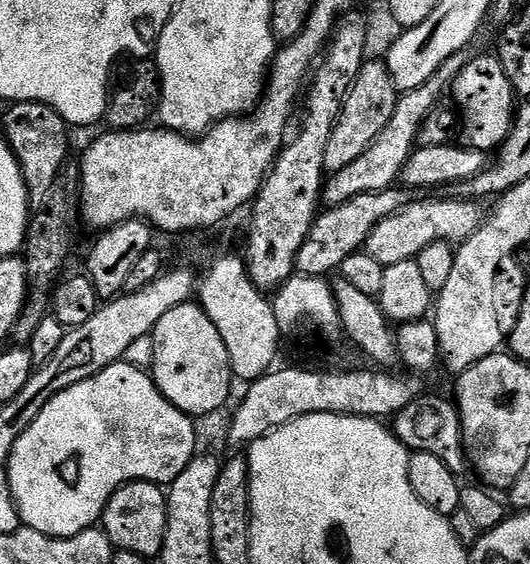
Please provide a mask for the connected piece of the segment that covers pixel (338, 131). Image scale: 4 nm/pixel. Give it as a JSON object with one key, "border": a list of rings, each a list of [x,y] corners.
{"border":[[[365,59],[362,70],[354,82],[354,86],[348,89],[348,96],[344,100],[344,109],[340,112],[334,130],[330,134],[330,142],[326,142],[325,173],[331,174],[340,170],[346,170],[352,162],[362,158],[366,150],[370,150],[372,143],[390,126],[390,118],[394,118],[396,104],[400,101],[401,93],[396,91],[396,83],[390,74],[387,63],[383,59]]]}

